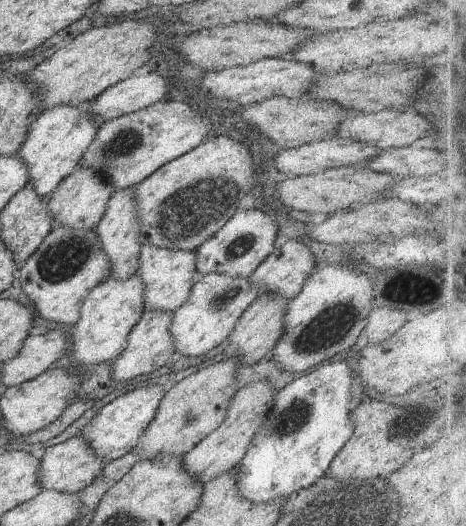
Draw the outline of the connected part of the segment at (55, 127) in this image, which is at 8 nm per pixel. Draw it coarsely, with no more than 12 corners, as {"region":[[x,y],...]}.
{"region":[[58,103],[17,157],[40,197],[75,171],[101,124]]}

